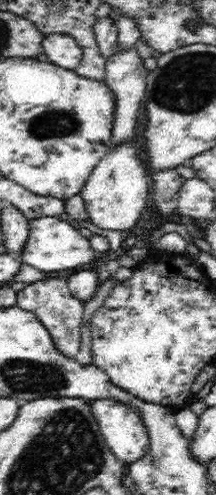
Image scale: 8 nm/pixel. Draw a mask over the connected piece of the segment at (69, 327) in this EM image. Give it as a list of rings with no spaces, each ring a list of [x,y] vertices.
[[[48,278],[26,284],[23,290],[16,291],[16,305],[31,311],[50,332],[54,346],[64,356],[74,357],[81,346],[82,317],[84,317],[84,303],[72,296],[65,278]]]

